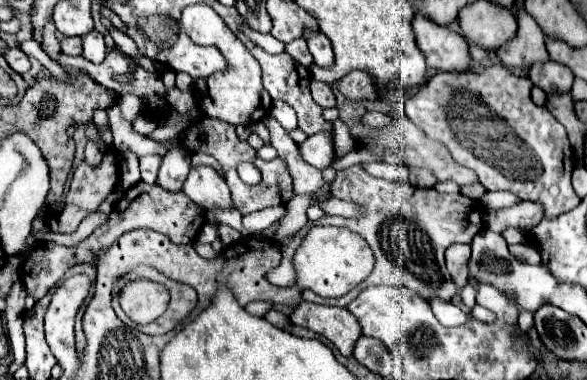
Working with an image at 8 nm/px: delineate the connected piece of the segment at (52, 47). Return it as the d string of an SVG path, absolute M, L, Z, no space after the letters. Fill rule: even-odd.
M53 21L45 23L45 27L43 27L43 49L45 49L45 53L49 53L49 57L53 61L57 61L55 57L61 53L61 49L59 49L59 41L55 37L55 25L53 25Z

